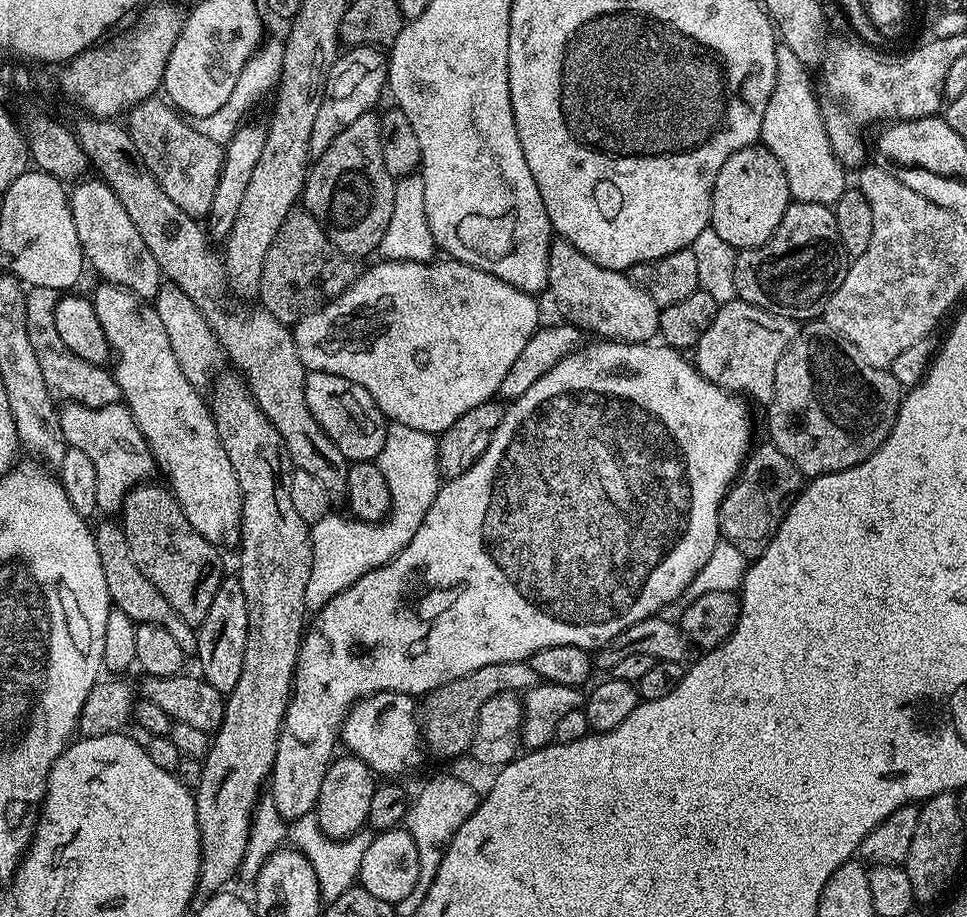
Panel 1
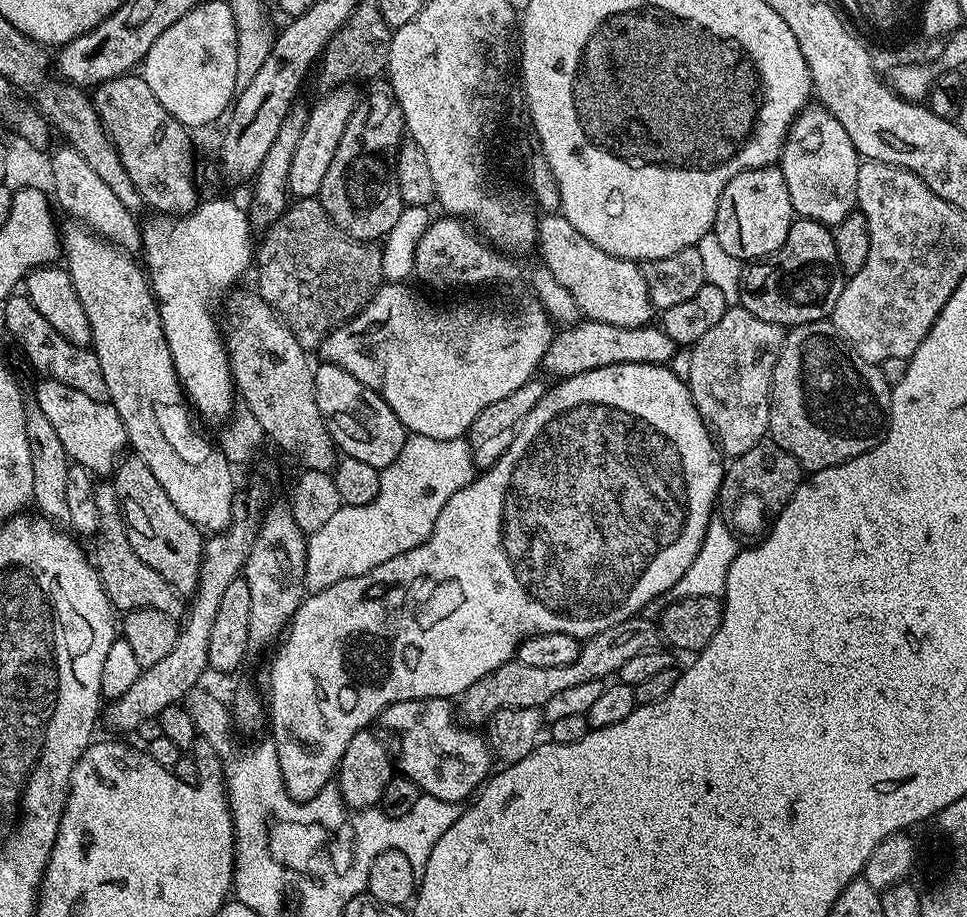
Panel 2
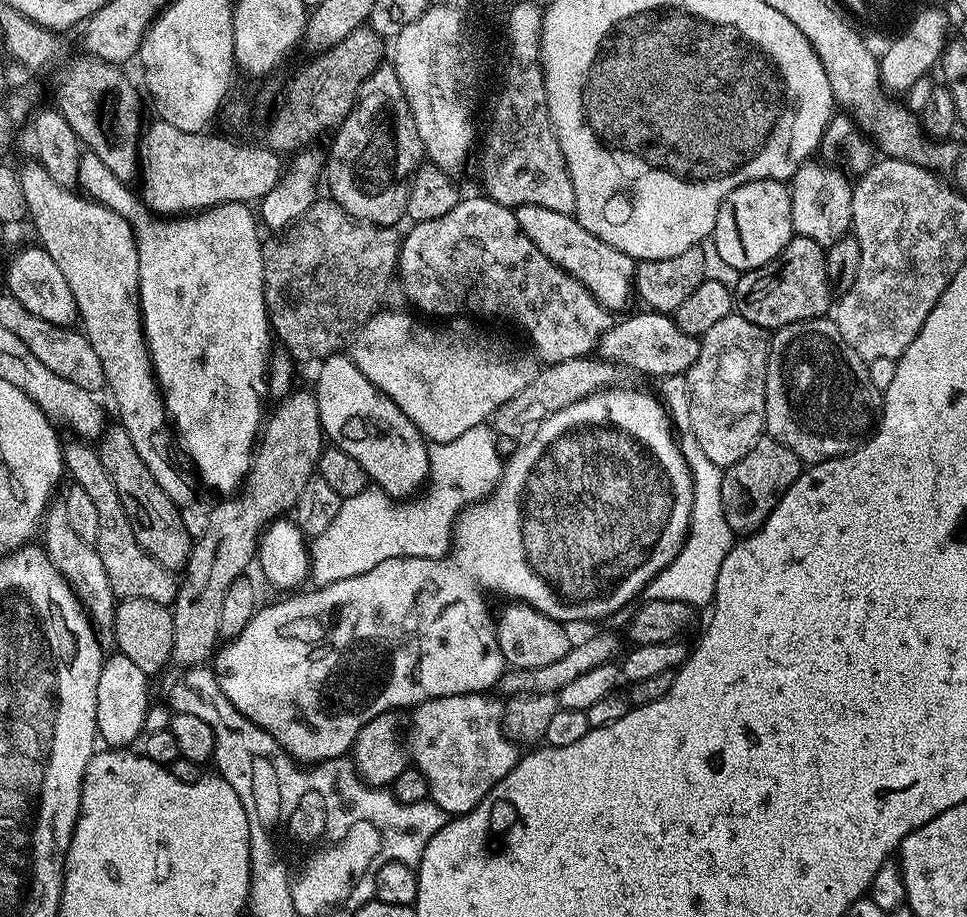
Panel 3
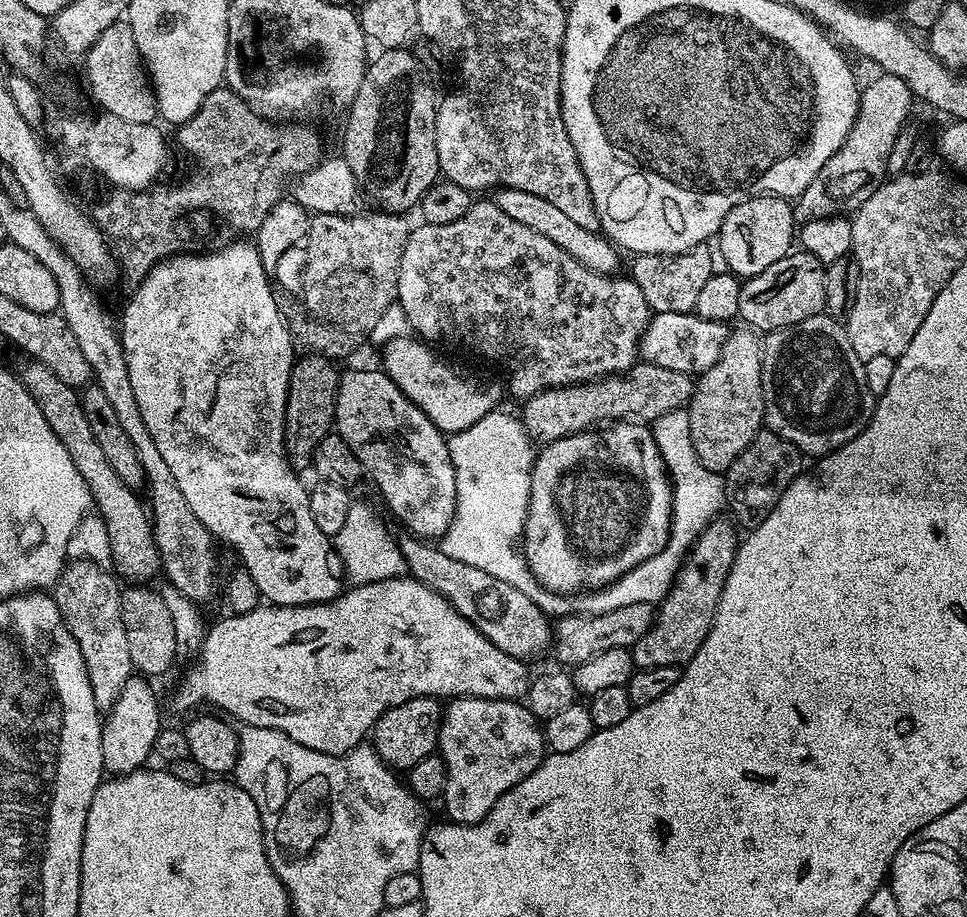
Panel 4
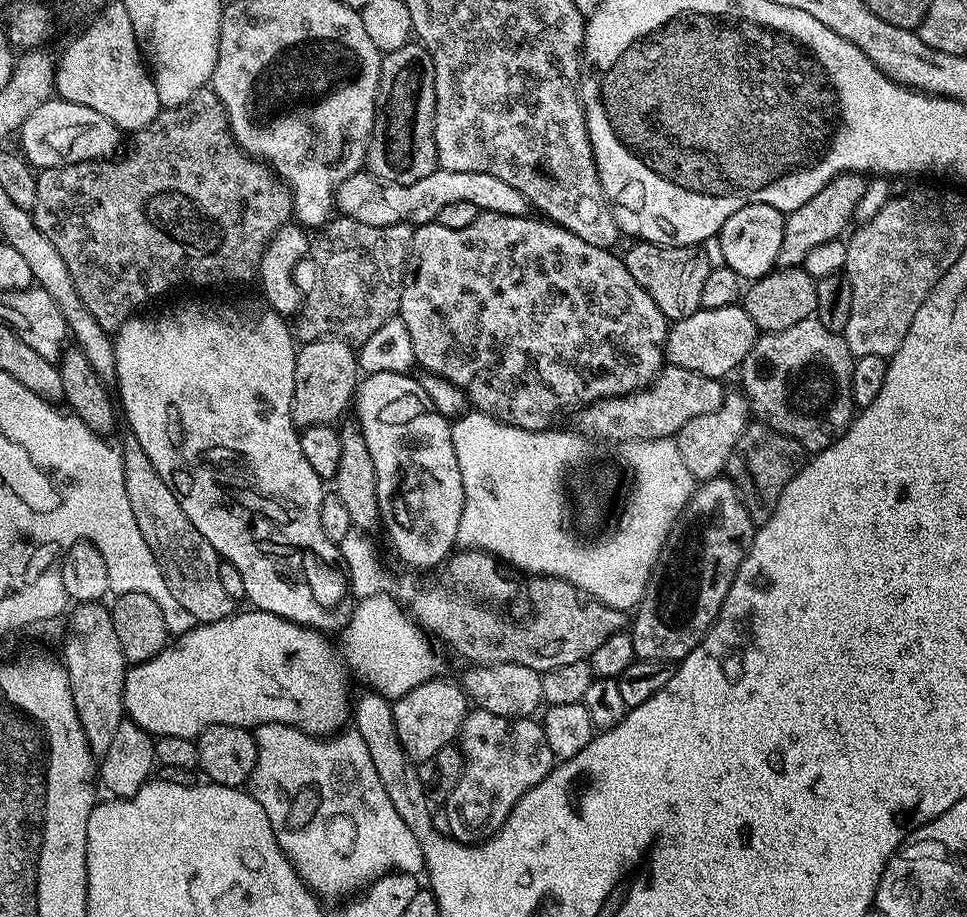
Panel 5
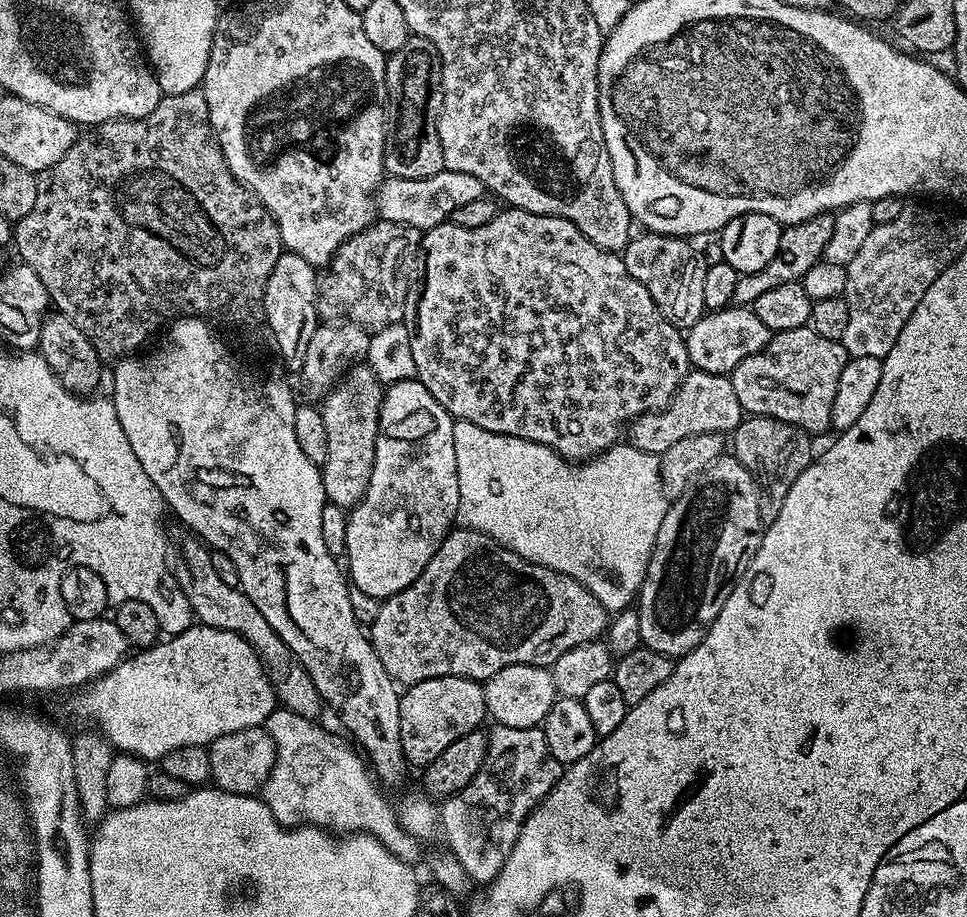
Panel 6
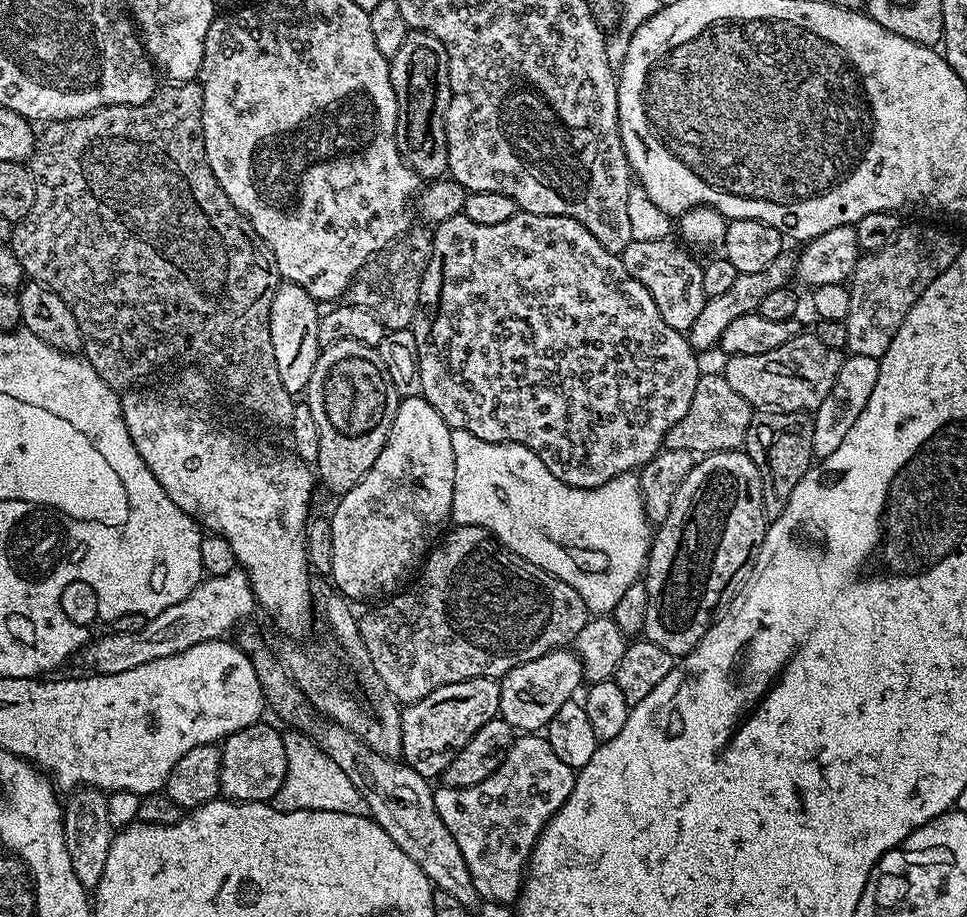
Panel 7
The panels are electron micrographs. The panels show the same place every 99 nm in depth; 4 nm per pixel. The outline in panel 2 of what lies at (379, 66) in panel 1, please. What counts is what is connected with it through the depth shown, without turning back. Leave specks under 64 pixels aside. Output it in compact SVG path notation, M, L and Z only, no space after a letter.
M341 86L327 91L316 105L311 105L302 138L298 138L298 146L294 146L294 159L290 162L288 191L293 197L319 197L322 178L326 178L326 169L338 151L338 142L342 142L342 130L346 130L346 122L350 122L350 114L354 114L358 103L358 92L354 89L352 86Z

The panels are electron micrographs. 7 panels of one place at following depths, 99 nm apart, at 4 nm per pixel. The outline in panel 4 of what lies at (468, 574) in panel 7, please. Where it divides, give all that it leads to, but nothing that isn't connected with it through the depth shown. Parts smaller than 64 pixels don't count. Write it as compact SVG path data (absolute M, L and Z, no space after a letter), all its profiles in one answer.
M633 600L630 606L612 606L608 610L609 612L604 612L601 616L564 616L560 621L555 621L554 652L556 648L556 656L562 663L569 666L584 664L611 648L631 650L652 627L654 608L651 603Z

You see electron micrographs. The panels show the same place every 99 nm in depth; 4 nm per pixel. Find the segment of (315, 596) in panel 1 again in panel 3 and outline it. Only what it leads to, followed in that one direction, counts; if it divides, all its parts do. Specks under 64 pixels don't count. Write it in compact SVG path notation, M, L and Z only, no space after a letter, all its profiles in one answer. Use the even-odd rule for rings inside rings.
M487 423L474 426L466 430L458 438L454 438L445 444L432 444L428 450L428 474L430 477L430 488L432 484L432 504L436 507L436 512L444 520L455 521L469 506L483 501L492 495L496 490L496 485L500 482L502 475L502 456L496 449L496 436L488 429ZM369 486L358 494L341 499L334 522L322 530L310 544L310 572L315 583L323 586L333 584L366 570L383 560L399 556L441 559L449 551L454 540L454 528L449 524L412 524L408 528L408 540L404 540L404 528L400 525L400 508L395 499L379 486ZM445 551L445 552L444 552Z

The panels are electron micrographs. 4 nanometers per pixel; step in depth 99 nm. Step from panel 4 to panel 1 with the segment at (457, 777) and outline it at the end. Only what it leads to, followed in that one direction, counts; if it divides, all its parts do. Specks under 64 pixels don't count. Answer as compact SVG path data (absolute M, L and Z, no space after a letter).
M379 692L357 700L340 728L339 739L351 755L367 761L384 778L400 778L396 776L414 771L426 757L417 701L401 692Z

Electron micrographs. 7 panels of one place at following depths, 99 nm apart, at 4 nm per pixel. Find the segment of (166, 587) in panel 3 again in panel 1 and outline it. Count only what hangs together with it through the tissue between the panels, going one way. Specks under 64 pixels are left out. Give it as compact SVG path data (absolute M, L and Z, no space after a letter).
M104 520L100 525L98 523L95 525L94 531L98 558L102 558L102 574L106 574L109 601L118 610L122 610L122 614L136 621L137 625L157 624L159 627L164 627L178 642L182 651L186 654L195 653L197 629L187 624L182 614L178 614L178 610L174 610L174 606L166 602L166 594L162 594L162 590L158 590L158 586L154 586L154 582L150 582L150 578L146 578L142 570L138 570L138 562L134 562L130 554L130 546L126 546L123 527L117 521L115 524L112 520Z

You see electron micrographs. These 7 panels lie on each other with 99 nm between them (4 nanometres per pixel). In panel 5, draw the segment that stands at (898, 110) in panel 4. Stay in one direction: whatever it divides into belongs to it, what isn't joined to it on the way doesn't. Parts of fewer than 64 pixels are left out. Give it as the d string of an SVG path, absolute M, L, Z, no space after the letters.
M843 172L840 176L835 176L825 188L818 190L818 194L810 198L810 202L805 202L798 206L798 210L787 213L784 217L782 247L778 250L777 265L780 268L799 268L810 250L828 244L831 240L841 239L849 231L848 223L853 223L865 183L865 177L861 173Z

